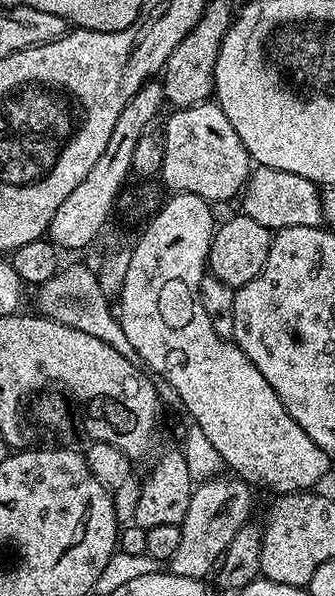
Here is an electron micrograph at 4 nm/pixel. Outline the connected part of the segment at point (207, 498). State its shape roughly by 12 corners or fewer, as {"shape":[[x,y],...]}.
{"shape":[[246,480],[192,491],[169,571],[203,580],[252,519]]}

